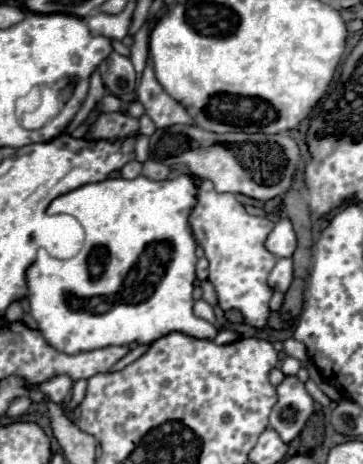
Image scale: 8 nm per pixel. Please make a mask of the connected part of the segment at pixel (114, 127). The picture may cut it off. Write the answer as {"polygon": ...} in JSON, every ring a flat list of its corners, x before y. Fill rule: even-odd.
{"polygon":[[111,112,111,114,101,114,93,128,89,130,87,138,107,138,107,140,117,140,117,138,127,138,139,132,139,122,131,116]]}

